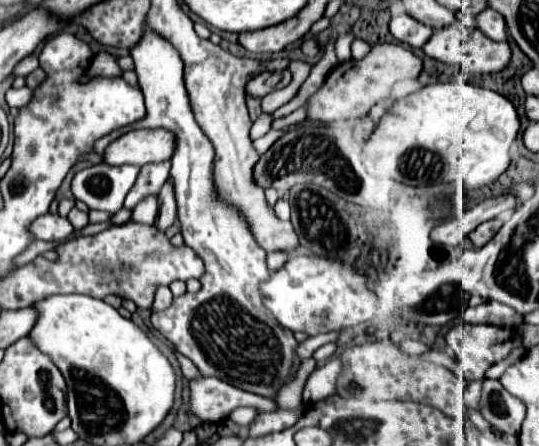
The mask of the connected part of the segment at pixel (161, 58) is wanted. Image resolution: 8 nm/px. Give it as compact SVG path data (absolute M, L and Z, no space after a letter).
M144 25L144 35L140 41L130 49L130 55L134 59L134 71L138 75L138 85L146 99L146 117L138 123L126 125L122 129L116 129L104 137L100 137L94 143L94 151L102 155L106 145L114 139L118 139L122 133L128 133L132 129L152 129L152 127L164 127L170 133L174 133L176 149L172 155L172 169L170 169L170 183L176 189L176 203L178 203L178 221L182 223L182 237L188 247L192 247L204 261L206 273L202 275L200 283L202 289L198 293L184 293L180 297L172 299L172 305L164 311L152 313L152 325L158 329L168 341L172 341L184 357L188 357L202 375L206 377L218 377L238 389L262 395L262 397L274 397L278 389L284 385L288 375L292 373L292 361L294 361L294 349L298 341L294 335L280 327L276 319L272 319L270 311L264 311L260 303L258 283L268 279L266 251L260 249L256 243L256 237L250 231L248 221L242 217L242 213L228 201L224 201L218 193L213 181L213 160L215 151L213 145L200 129L200 125L194 119L190 99L184 87L184 63L172 43L168 43L164 37L160 37L152 27Z

